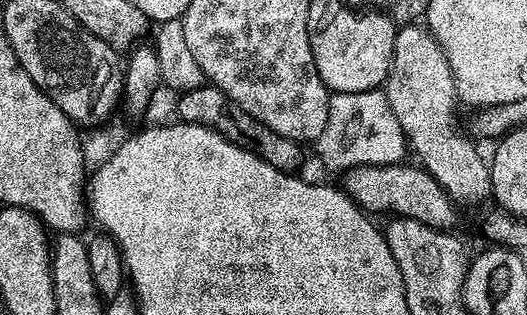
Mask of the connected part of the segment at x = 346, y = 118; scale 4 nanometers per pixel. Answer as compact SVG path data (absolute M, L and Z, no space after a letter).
M380 89L331 94L326 127L314 143L314 148L323 165L336 173L356 166L401 164L408 153L406 137L392 115L385 92Z

